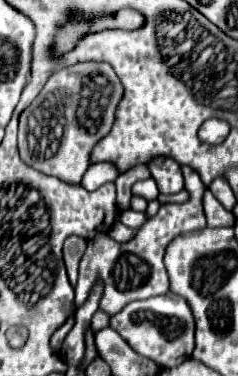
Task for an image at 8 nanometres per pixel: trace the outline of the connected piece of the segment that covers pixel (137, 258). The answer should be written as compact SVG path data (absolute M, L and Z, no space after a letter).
M182 166L184 174L184 190L188 192L188 200L182 204L162 204L158 214L150 218L136 234L126 244L114 242L108 234L98 234L94 240L88 242L88 250L82 256L79 264L78 284L74 287L76 307L82 306L96 282L96 278L104 280L104 294L100 300L100 308L106 314L116 314L120 312L126 304L134 300L146 300L158 294L166 294L170 290L168 284L168 272L164 268L164 252L166 246L182 232L192 232L206 228L206 218L204 218L204 208L202 208L202 194L204 194L204 184L198 176L196 170Z

